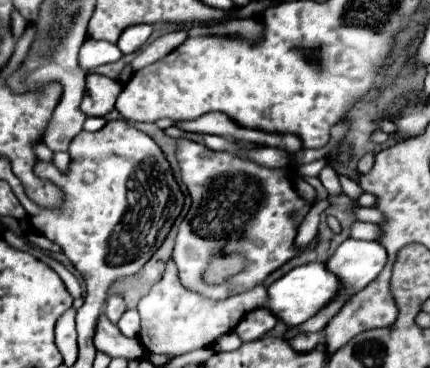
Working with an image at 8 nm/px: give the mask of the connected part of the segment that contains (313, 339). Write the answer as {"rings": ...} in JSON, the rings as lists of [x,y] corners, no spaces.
{"rings":[[[300,332],[300,334],[296,334],[294,338],[290,338],[288,342],[290,342],[290,346],[292,346],[294,350],[304,352],[304,350],[312,350],[312,348],[318,346],[320,334],[318,334],[318,332],[314,332],[314,334],[304,334],[304,332]]]}

